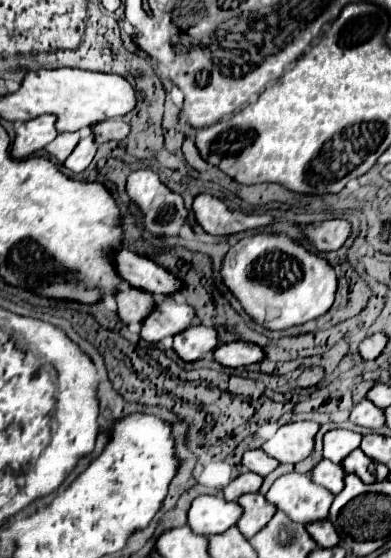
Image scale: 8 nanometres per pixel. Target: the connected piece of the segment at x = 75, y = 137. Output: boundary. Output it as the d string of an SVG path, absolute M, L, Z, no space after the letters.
M66 132L66 134L56 136L54 144L48 144L44 150L62 164L62 162L70 156L70 152L72 152L74 146L78 144L78 140L80 140L80 132L70 132L70 134Z

